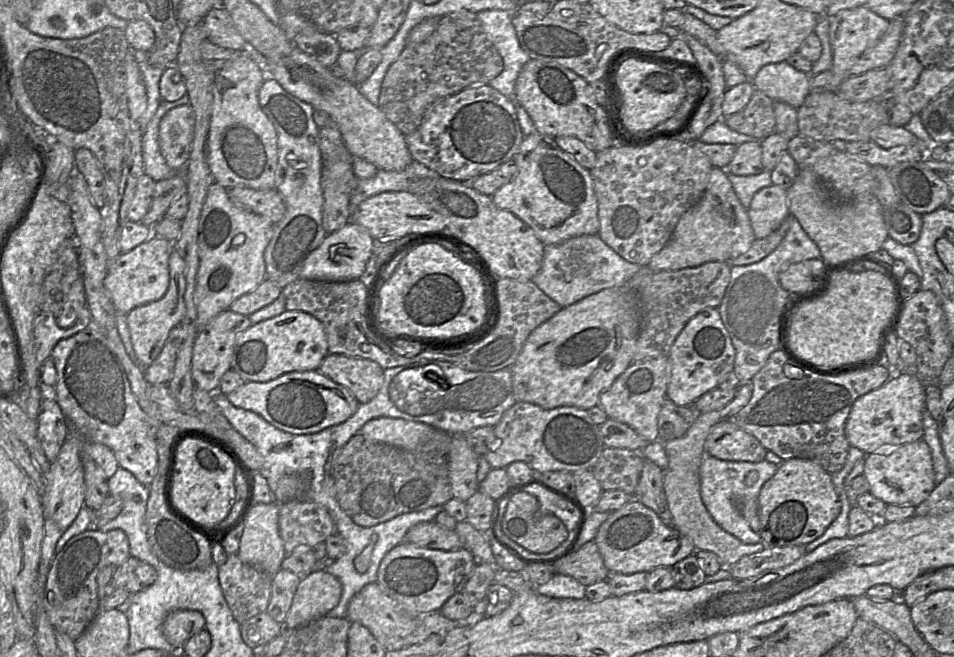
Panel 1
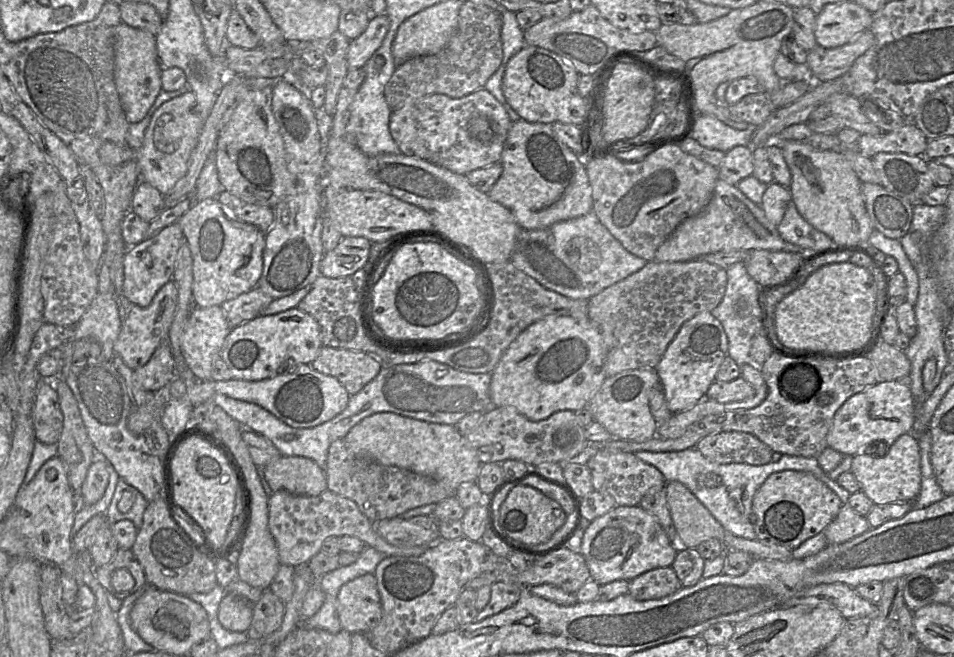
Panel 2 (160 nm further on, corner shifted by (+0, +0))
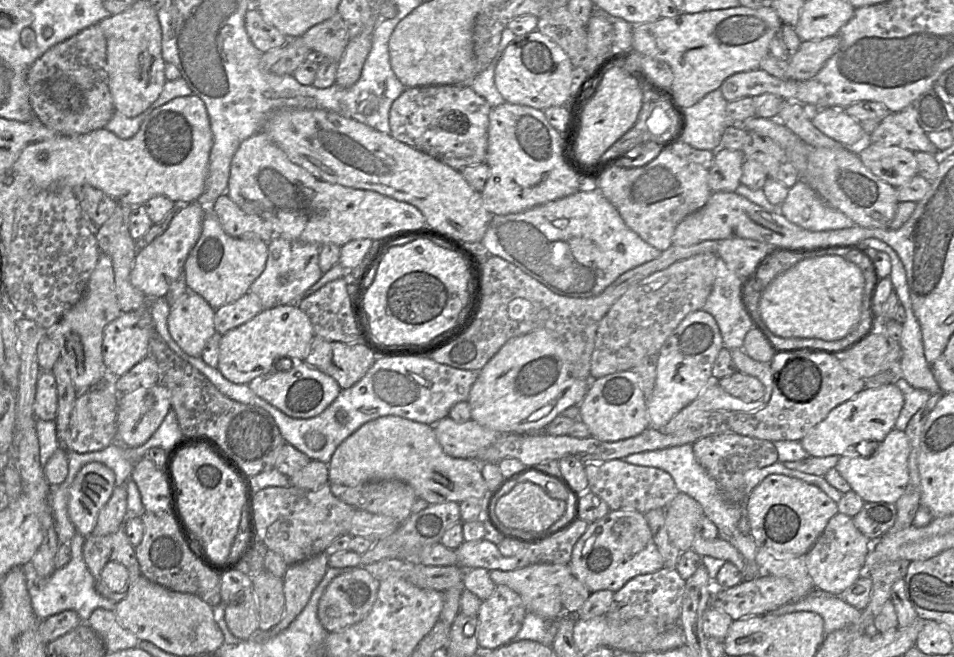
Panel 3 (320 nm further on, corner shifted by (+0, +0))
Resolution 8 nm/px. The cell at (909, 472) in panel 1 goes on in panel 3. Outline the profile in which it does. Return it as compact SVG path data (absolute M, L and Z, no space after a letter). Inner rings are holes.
M893 429L882 442L873 447L872 457L863 459L859 454L866 452L868 445L860 453L847 451L838 460L835 469L848 482L852 491L857 493L864 502L886 502L895 504L903 495L909 482L908 459L910 444L905 431Z

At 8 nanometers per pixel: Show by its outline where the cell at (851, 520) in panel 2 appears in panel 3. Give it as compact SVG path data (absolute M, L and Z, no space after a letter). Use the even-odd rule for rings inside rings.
M840 512L834 515L804 555L807 571L813 580L815 590L841 595L865 572L866 557L871 544L872 541L857 529L853 517Z

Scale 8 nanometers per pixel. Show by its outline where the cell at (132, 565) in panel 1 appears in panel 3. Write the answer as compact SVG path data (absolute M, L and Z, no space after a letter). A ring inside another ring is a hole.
M124 523L114 533L104 536L90 534L85 537L82 551L84 561L95 580L97 592L113 602L119 602L125 598L133 583L141 575L141 570L135 547L125 533Z

